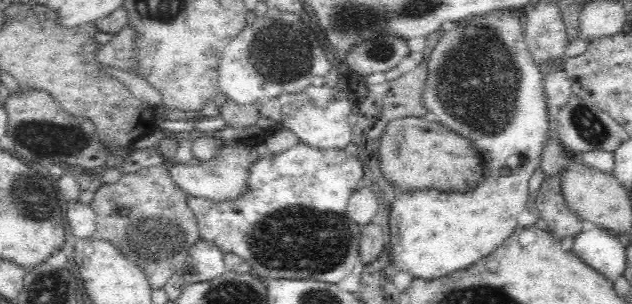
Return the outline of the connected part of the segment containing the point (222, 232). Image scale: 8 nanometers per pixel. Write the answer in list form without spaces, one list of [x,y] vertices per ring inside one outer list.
[[[299,142],[275,157],[259,158],[253,163],[251,179],[249,179],[251,189],[249,189],[250,193],[245,200],[213,203],[209,200],[190,196],[189,203],[195,216],[197,216],[197,222],[199,222],[200,237],[219,244],[223,251],[227,250],[239,254],[241,258],[251,263],[250,269],[255,269],[259,273],[258,276],[265,275],[265,277],[272,279],[314,279],[315,281],[338,283],[343,277],[349,275],[353,267],[358,264],[358,241],[361,228],[347,217],[345,207],[355,194],[355,190],[363,184],[363,179],[363,167],[356,155],[350,156],[344,150],[333,148],[315,149],[306,143]]]

